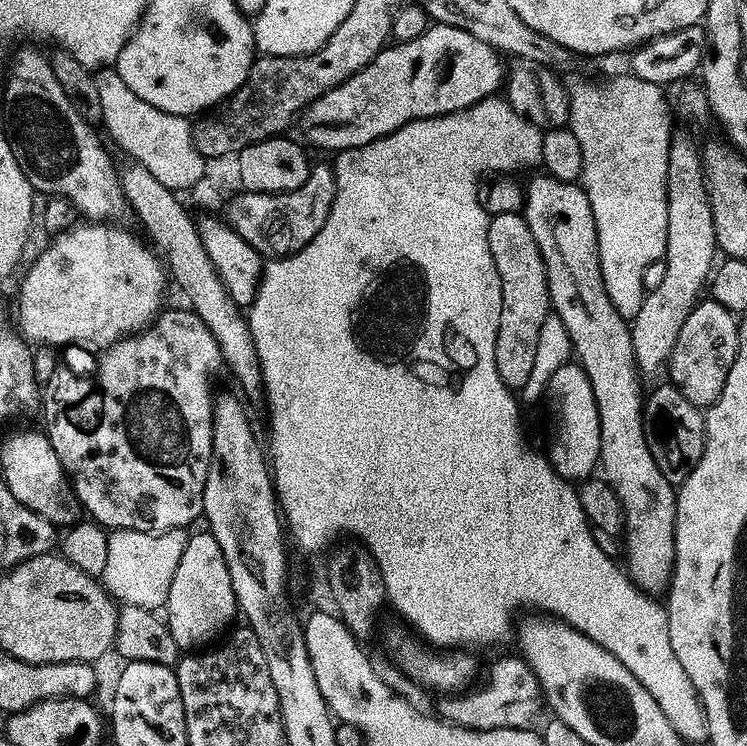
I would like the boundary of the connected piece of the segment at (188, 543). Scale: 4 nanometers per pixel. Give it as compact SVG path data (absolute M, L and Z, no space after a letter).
M201 530L185 539L182 558L178 558L178 570L174 570L174 578L170 582L166 612L170 634L174 634L174 642L182 650L196 650L215 641L215 636L220 631L223 633L233 623L232 619L237 619L238 609L234 586L230 582L230 570L226 570L222 546L218 546L211 532Z

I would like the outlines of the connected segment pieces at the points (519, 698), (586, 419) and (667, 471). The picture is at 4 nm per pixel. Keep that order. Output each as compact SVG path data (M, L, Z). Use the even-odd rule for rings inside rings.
M519 654L504 656L496 660L488 668L488 677L481 688L469 687L459 694L448 694L438 709L440 719L449 724L457 724L463 728L474 730L494 730L495 728L528 728L531 720L542 708L542 693L540 683L530 670L530 666Z
M578 362L563 364L554 372L545 388L552 422L552 440L548 450L552 468L564 480L582 482L591 477L599 465L601 424L598 422L597 400L586 372Z
M665 382L665 384L658 385L649 396L647 393L642 404L642 415L644 418L644 437L658 470L662 470L662 478L666 478L666 482L670 482L674 486L684 484L686 478L694 470L694 466L698 466L704 453L705 413L694 402L690 402L690 398L686 398L686 394L682 394L682 390L678 390L675 384Z

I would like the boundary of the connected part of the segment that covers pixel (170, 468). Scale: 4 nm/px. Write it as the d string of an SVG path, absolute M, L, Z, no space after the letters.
M172 308L161 311L156 319L142 332L129 334L123 340L108 345L99 353L100 365L96 368L96 384L88 380L79 380L68 368L53 367L48 381L42 384L42 412L44 408L43 431L48 437L50 446L54 446L54 454L58 454L58 462L62 462L64 472L68 476L68 482L81 509L84 508L89 517L95 520L105 530L120 529L122 531L142 532L169 532L175 528L187 529L197 519L201 519L204 511L204 487L206 486L206 474L212 461L212 401L214 391L208 379L215 374L219 368L225 367L222 354L218 350L218 342L214 334L198 318L198 314L184 308Z

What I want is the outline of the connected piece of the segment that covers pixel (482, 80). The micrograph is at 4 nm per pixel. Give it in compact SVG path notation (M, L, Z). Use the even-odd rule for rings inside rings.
M429 23L427 30L418 34L418 38L410 38L410 42L392 42L377 54L365 68L358 70L346 82L334 86L334 90L326 90L314 103L304 109L298 120L298 128L316 148L325 148L331 154L339 154L366 146L411 120L425 120L431 116L445 116L463 108L474 106L480 100L487 100L493 95L496 87L506 80L506 64L501 53L486 42L479 41L466 30L455 29L454 26Z

